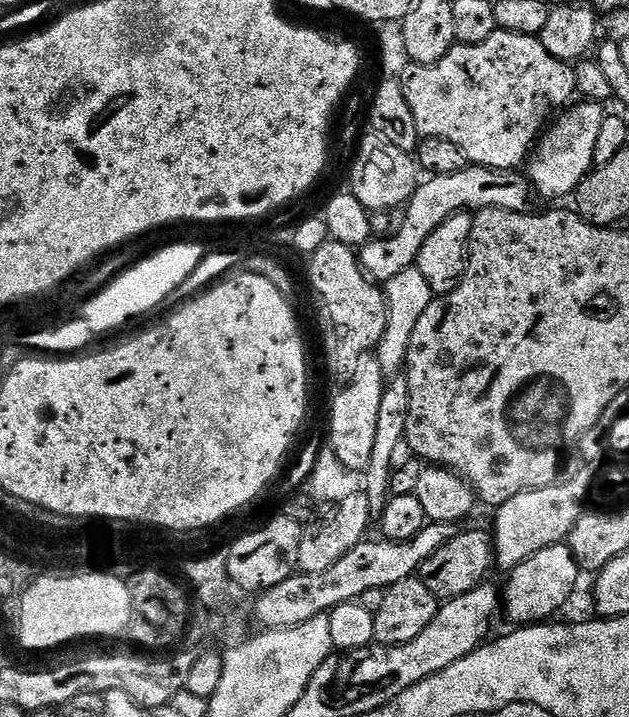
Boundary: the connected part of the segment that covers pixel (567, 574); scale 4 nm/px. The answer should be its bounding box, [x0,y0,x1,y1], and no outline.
[502,543,578,626]

